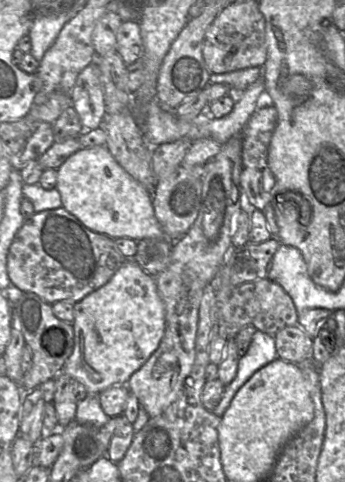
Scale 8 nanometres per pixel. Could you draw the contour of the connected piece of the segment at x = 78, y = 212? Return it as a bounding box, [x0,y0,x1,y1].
[56,146,168,239]

